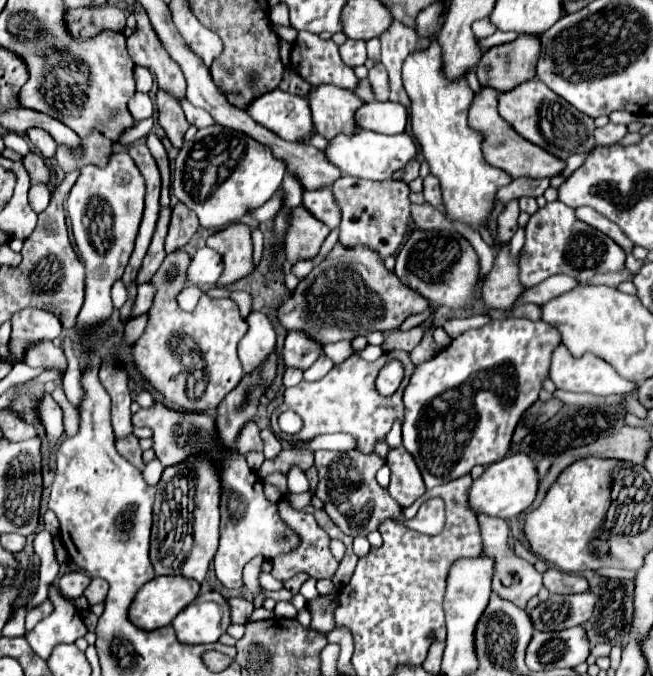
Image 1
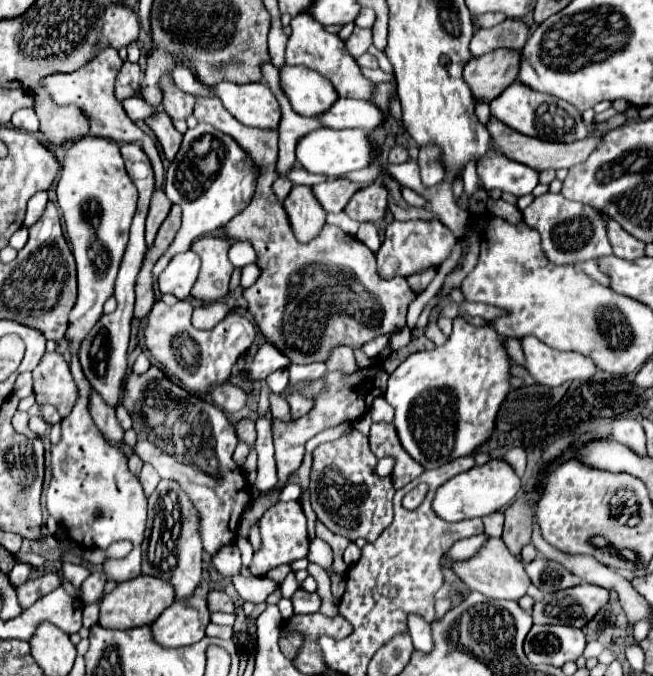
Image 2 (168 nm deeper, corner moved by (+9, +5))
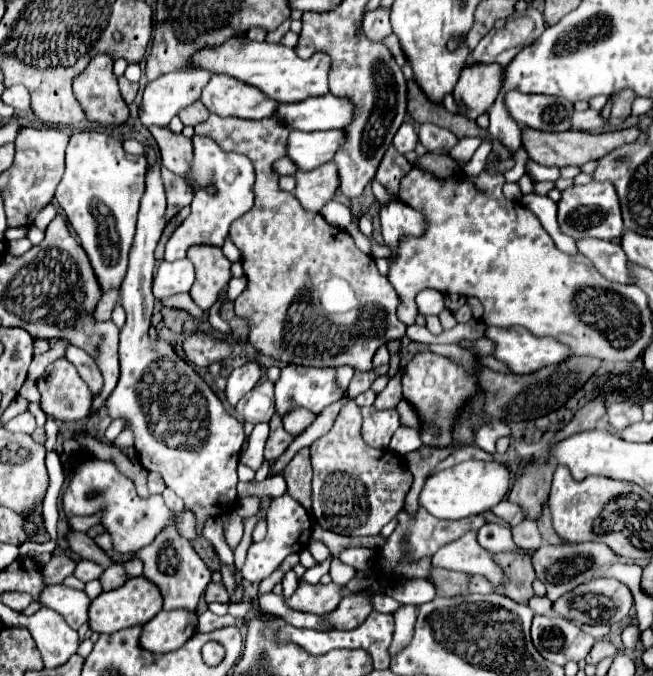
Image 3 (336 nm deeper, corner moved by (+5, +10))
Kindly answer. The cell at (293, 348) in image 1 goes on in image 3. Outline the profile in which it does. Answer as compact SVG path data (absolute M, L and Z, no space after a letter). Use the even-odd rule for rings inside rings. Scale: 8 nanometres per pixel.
M246 362L244 366L236 368L230 376L228 376L228 386L226 386L226 398L232 406L238 404L238 400L250 392L262 376L262 368L258 362Z

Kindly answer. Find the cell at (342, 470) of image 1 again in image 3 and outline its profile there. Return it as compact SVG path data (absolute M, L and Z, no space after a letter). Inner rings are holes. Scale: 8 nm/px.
M348 400L332 430L310 446L314 468L312 514L322 528L344 536L380 534L404 506L404 498L412 486L412 474L404 458L390 454L390 450L370 448L362 440L360 426L360 408L354 400Z

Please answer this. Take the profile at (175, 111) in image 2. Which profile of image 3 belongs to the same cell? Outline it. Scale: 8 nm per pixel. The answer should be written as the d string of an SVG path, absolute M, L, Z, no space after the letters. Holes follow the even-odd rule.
M196 100L194 104L190 104L190 106L186 106L184 110L180 110L180 120L184 122L184 126L196 126L196 124L200 124L200 122L204 122L206 118L208 118L208 110L206 110L206 106L202 104L202 100Z

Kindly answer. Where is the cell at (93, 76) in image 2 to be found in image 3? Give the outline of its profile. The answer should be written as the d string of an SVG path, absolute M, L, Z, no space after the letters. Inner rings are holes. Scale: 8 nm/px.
M100 54L100 56L94 56L92 62L86 66L86 70L74 78L74 94L76 94L78 102L82 104L82 108L86 112L86 118L90 122L98 122L102 126L106 126L106 124L120 126L130 118L128 104L120 96L118 80L114 76L112 66L114 66L114 60L108 54Z

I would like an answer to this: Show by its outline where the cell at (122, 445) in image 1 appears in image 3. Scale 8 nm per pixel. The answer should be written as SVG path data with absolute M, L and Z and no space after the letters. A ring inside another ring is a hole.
M68 346L66 348L66 358L76 366L78 374L82 376L82 380L88 384L90 392L94 396L98 396L102 392L102 386L104 386L104 380L102 380L102 374L94 362L94 358L90 354L86 354L84 350L76 348L76 346Z

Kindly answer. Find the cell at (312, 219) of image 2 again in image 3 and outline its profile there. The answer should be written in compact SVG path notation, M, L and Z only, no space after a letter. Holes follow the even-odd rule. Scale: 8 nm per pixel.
M330 162L328 166L320 166L312 172L298 170L296 174L296 188L294 196L308 212L320 212L336 194L338 178L336 178L336 164Z

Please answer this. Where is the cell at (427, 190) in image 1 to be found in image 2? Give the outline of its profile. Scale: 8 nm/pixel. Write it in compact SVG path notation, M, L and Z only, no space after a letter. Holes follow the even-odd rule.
M420 147L420 157L418 157L418 165L420 165L420 173L422 173L422 183L426 187L438 185L440 181L444 181L444 167L440 167L440 163L436 163L436 147Z

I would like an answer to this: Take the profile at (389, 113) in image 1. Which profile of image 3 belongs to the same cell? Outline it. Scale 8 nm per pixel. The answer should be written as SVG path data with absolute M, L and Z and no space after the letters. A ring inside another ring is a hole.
M324 94L320 98L308 98L308 102L280 104L276 116L294 128L304 132L346 128L354 120L356 104L350 98Z

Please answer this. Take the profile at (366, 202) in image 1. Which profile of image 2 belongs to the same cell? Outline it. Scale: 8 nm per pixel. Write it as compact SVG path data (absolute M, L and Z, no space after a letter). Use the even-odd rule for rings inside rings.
M372 183L362 187L352 201L346 205L346 213L356 221L378 221L384 217L388 205L386 205L386 187Z

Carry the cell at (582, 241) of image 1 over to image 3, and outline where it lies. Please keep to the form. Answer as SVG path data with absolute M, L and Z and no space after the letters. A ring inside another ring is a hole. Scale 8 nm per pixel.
M590 182L586 186L568 186L558 200L558 226L562 234L580 238L600 238L600 240L616 240L622 236L622 216L620 204L616 198L616 190L612 184Z

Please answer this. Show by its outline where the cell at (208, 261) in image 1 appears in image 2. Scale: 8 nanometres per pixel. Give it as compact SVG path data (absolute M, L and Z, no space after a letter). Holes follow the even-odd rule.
M180 253L172 257L168 267L158 275L158 289L162 295L170 293L178 299L188 299L190 289L198 277L200 271L200 259L192 253Z

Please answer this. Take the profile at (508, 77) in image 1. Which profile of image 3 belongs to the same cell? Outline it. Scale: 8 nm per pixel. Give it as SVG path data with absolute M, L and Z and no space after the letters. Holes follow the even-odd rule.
M468 64L452 94L456 102L462 104L464 114L474 120L492 108L502 88L502 80L504 66L500 64Z

